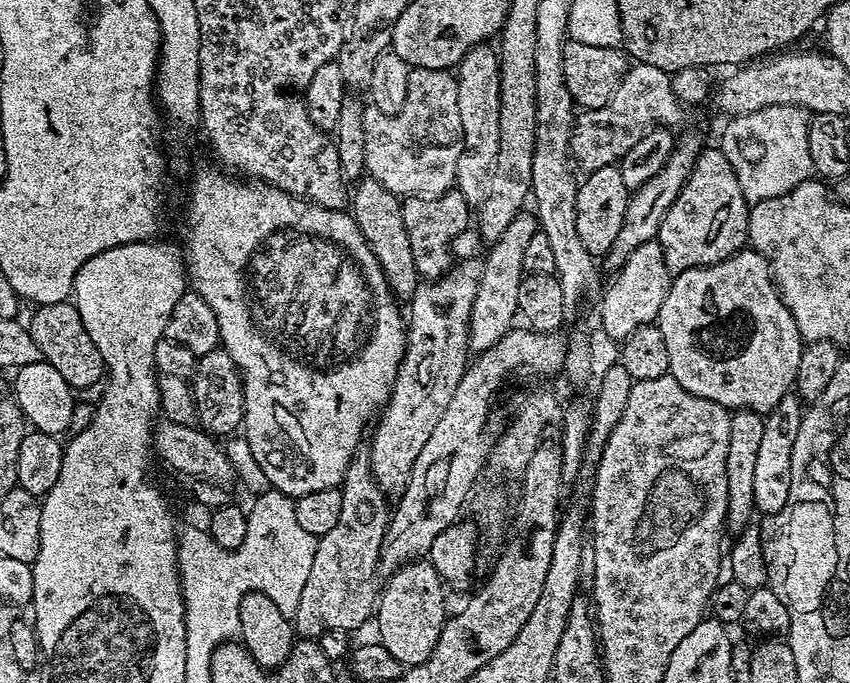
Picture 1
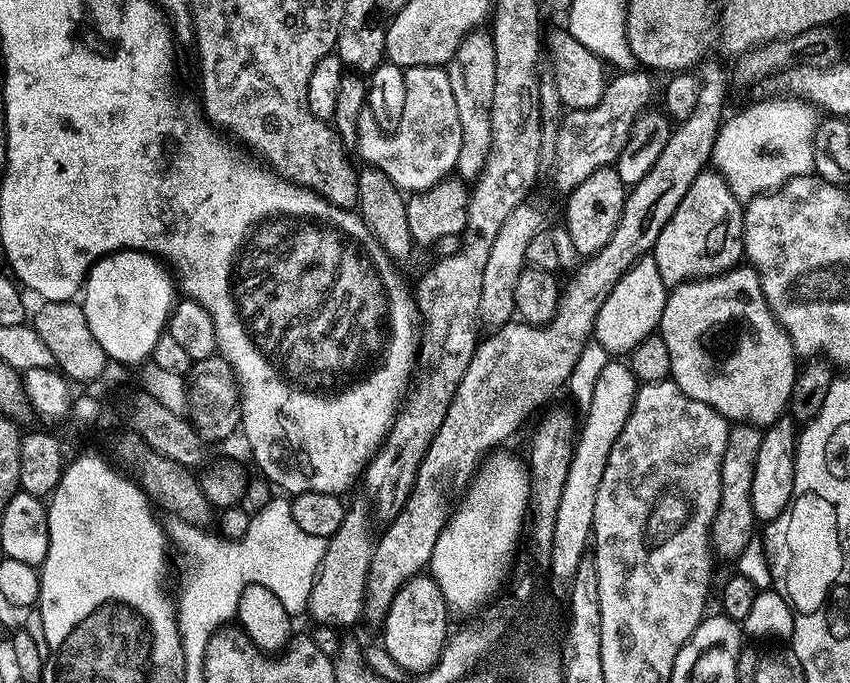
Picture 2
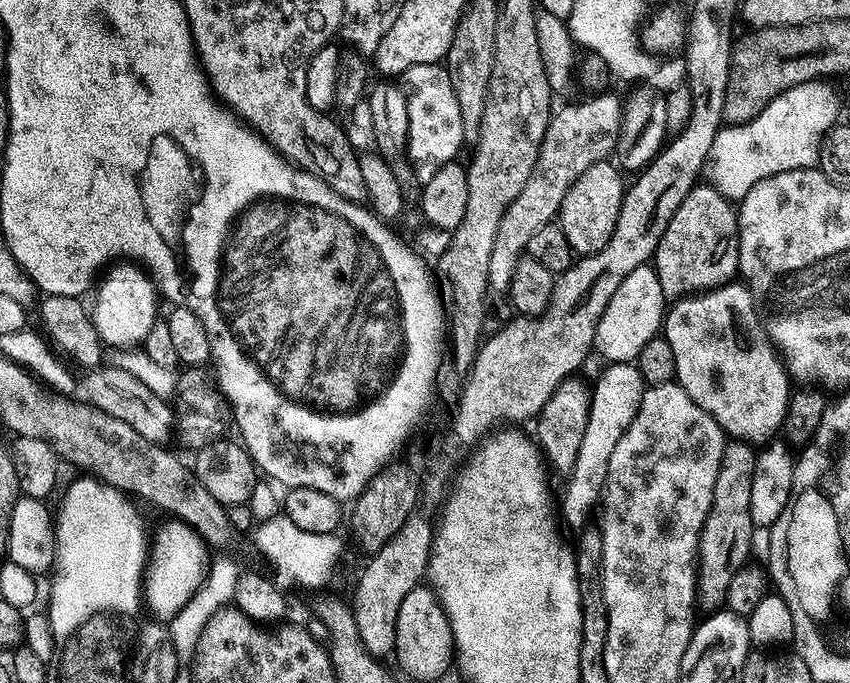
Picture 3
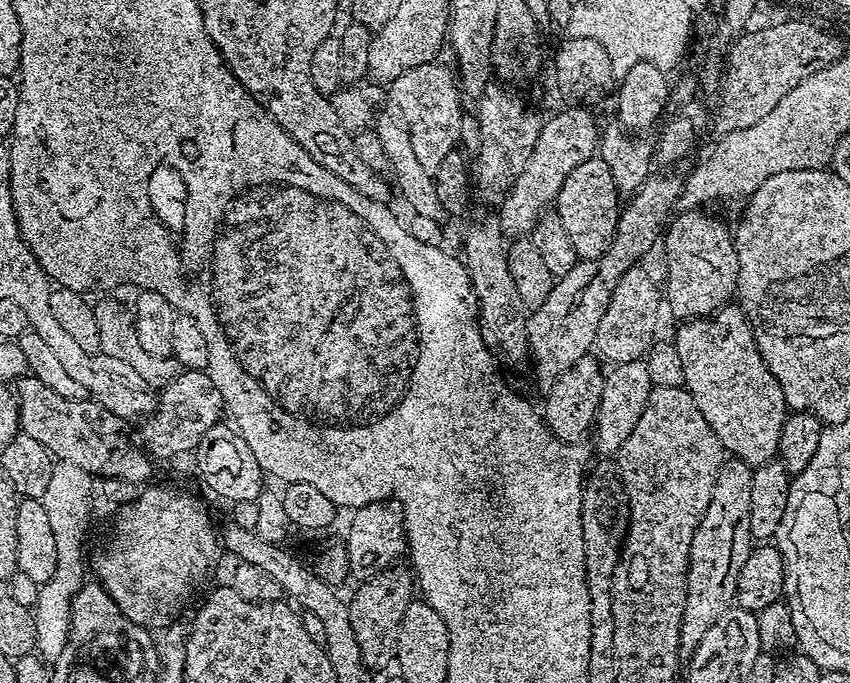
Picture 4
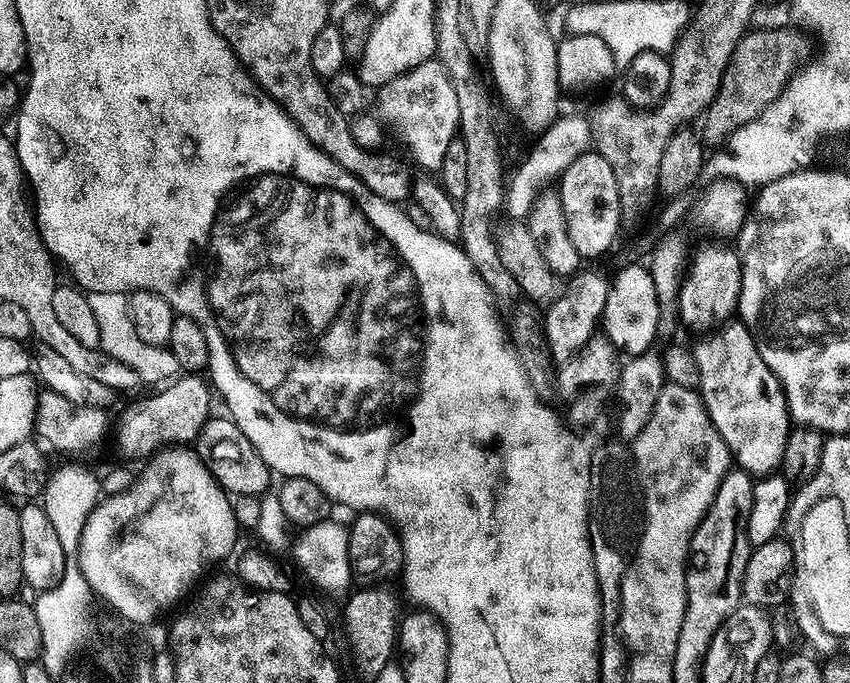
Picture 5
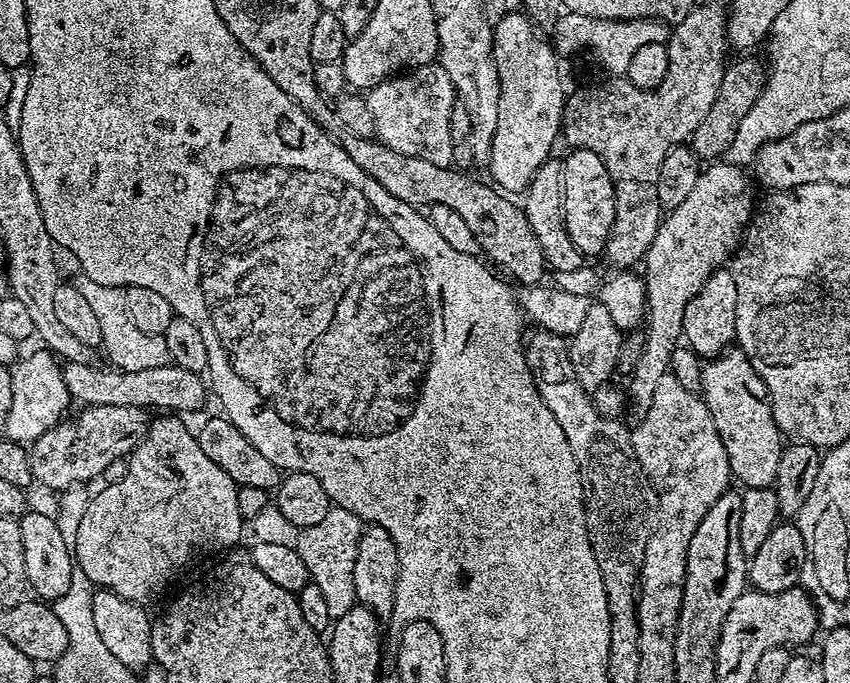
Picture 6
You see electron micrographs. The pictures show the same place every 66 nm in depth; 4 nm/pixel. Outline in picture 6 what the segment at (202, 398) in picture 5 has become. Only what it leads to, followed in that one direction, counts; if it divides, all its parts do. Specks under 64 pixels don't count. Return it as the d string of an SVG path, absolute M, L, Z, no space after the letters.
M84 406L79 411L73 420L68 418L56 424L46 430L42 438L31 444L28 461L35 483L45 484L57 490L72 490L77 486L84 486L87 480L100 478L110 462L131 456L144 439L146 425L150 420L149 413L138 406Z

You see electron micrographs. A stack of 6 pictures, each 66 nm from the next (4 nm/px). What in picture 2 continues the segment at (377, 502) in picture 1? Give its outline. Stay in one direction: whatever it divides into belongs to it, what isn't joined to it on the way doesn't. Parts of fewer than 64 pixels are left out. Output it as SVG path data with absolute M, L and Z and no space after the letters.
M345 511L342 526L330 537L328 553L320 564L320 571L312 584L307 611L312 612L313 621L321 624L341 626L361 619L364 612L364 590L372 561L373 543L368 538L368 528L360 512Z

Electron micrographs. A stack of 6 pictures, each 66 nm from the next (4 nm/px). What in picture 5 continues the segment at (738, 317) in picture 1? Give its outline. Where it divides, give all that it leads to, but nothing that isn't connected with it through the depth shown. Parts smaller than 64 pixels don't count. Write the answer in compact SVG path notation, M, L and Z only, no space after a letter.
M729 322L701 340L704 341L694 348L700 371L700 399L704 401L718 434L726 442L735 467L753 478L773 475L782 462L790 431L788 404L784 400L784 391L780 389L778 378L768 369L766 362L762 362L762 354L758 354L752 335L742 323Z

